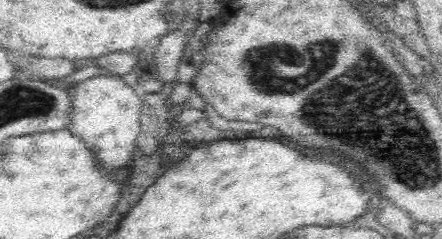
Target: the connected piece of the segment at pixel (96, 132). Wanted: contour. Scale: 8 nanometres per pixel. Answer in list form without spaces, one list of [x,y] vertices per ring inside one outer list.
[[[100,75],[75,84],[72,89],[73,110],[65,128],[89,145],[89,149],[101,161],[101,167],[111,174],[127,168],[137,153],[136,140],[141,132],[142,92],[125,83],[117,75]]]

